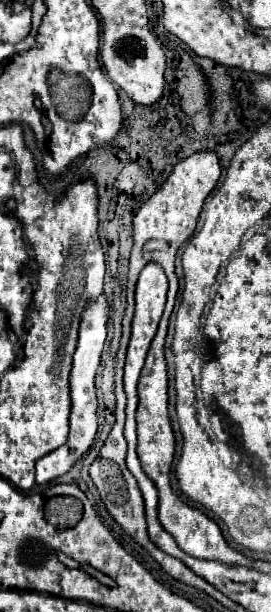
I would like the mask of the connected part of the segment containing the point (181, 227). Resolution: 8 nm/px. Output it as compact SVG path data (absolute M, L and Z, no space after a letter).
M197 152L185 160L181 160L175 170L171 172L171 176L167 178L167 182L159 188L157 194L153 194L135 214L135 222L133 222L133 250L131 250L131 258L129 258L129 282L127 288L133 288L133 278L143 270L145 264L155 262L159 264L169 280L169 292L167 292L167 306L165 306L165 314L163 320L159 324L159 330L155 334L155 340L151 342L151 360L145 360L147 368L143 368L143 372L155 372L155 364L159 364L159 360L163 360L163 348L165 348L165 336L167 336L167 324L169 324L169 316L175 304L175 294L179 288L177 276L175 276L175 254L179 250L179 246L191 238L191 234L195 232L195 224L199 218L199 212L203 208L205 198L211 194L211 190L217 186L221 178L221 164L215 152Z

